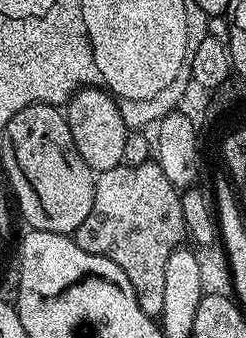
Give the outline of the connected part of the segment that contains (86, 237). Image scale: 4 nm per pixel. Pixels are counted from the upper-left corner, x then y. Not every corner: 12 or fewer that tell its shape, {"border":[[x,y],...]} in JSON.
{"border":[[156,161],[97,172],[72,236],[165,309],[164,269],[187,238]]}

